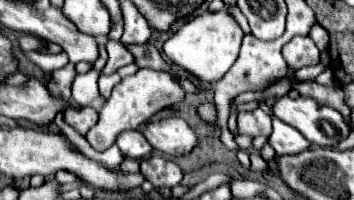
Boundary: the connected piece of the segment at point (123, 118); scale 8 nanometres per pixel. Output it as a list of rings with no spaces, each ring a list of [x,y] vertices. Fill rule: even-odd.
[[[140,69],[136,75],[124,77],[114,87],[110,99],[100,109],[100,121],[88,131],[86,139],[96,151],[104,151],[110,145],[114,145],[118,133],[128,131],[128,129],[138,129],[140,125],[144,125],[158,111],[162,111],[170,105],[178,105],[184,99],[184,95],[186,95],[186,91],[176,81],[176,77],[172,77],[170,73],[154,71],[154,69]]]

